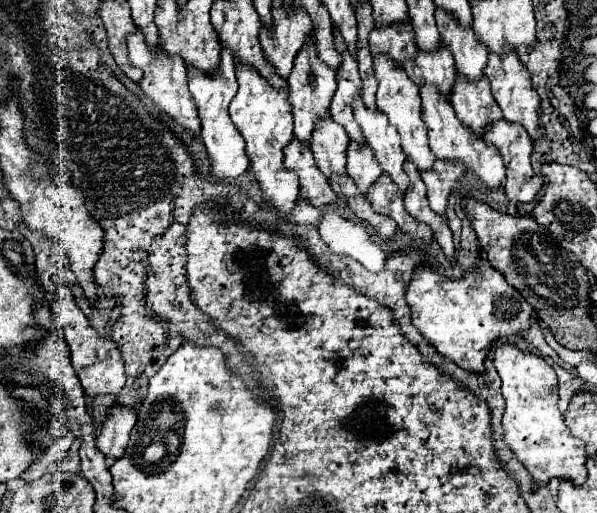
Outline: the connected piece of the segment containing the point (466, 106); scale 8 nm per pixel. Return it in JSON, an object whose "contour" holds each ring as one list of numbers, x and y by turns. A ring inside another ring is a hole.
{"contour":[[486,77,484,81,476,81,476,85,458,79,456,89,452,89,452,107,462,125,466,125,476,137,482,137,488,125,502,119]]}

